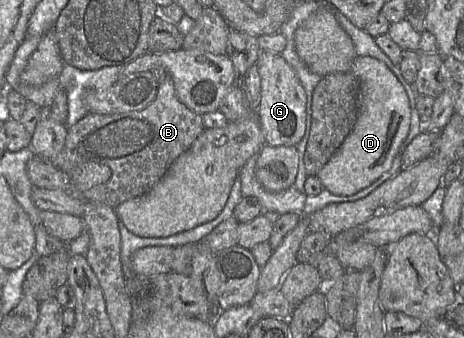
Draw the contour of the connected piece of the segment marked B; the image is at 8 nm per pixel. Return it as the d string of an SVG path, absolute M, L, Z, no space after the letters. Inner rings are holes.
M167 75L166 78L158 86L155 99L149 105L147 105L144 109L139 111L130 111L130 112L117 113L117 114L88 113L83 119L77 122L74 126L69 127L67 131L65 146L61 151L61 153L57 156L53 165L55 165L64 173L66 173L69 176L70 180L72 180L73 175L80 174L80 171L86 165L89 165L89 164L107 165L111 170L110 178L106 182L96 185L91 189L87 190L81 196L86 202L100 202L100 203L109 205L113 208L116 208L123 201L141 196L142 194L150 190L164 176L164 174L166 173L167 169L172 164L172 162L191 146L191 144L203 132L204 129L205 128L203 126L202 116L190 110L182 102L179 101L175 93L172 78L170 75Z

